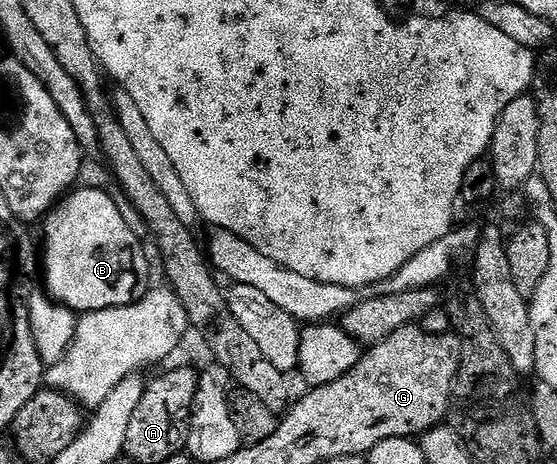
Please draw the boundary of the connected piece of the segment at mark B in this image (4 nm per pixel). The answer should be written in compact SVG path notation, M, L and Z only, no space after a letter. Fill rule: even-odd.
M76 187L47 213L41 240L41 276L47 279L46 295L76 314L124 308L146 296L151 284L151 268L147 265L144 241L125 222L117 208L115 196L99 188Z

